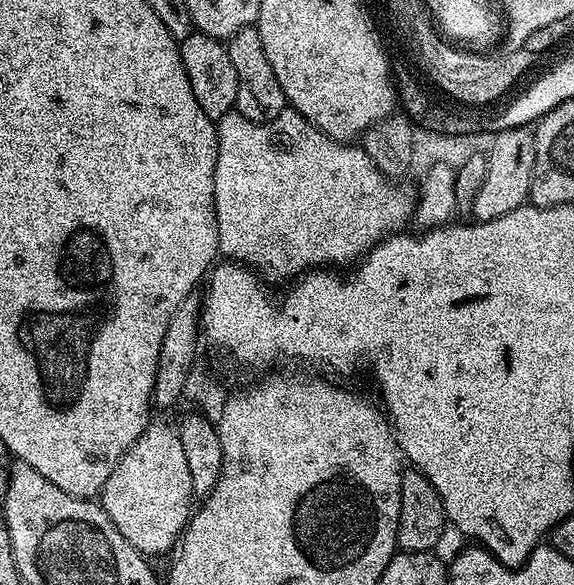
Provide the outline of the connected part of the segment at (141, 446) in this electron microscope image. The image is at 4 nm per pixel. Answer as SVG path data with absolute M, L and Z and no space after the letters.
M149 423L144 433L126 450L104 483L98 503L114 522L118 534L146 558L171 553L188 526L194 503L190 469L182 450L179 431Z

